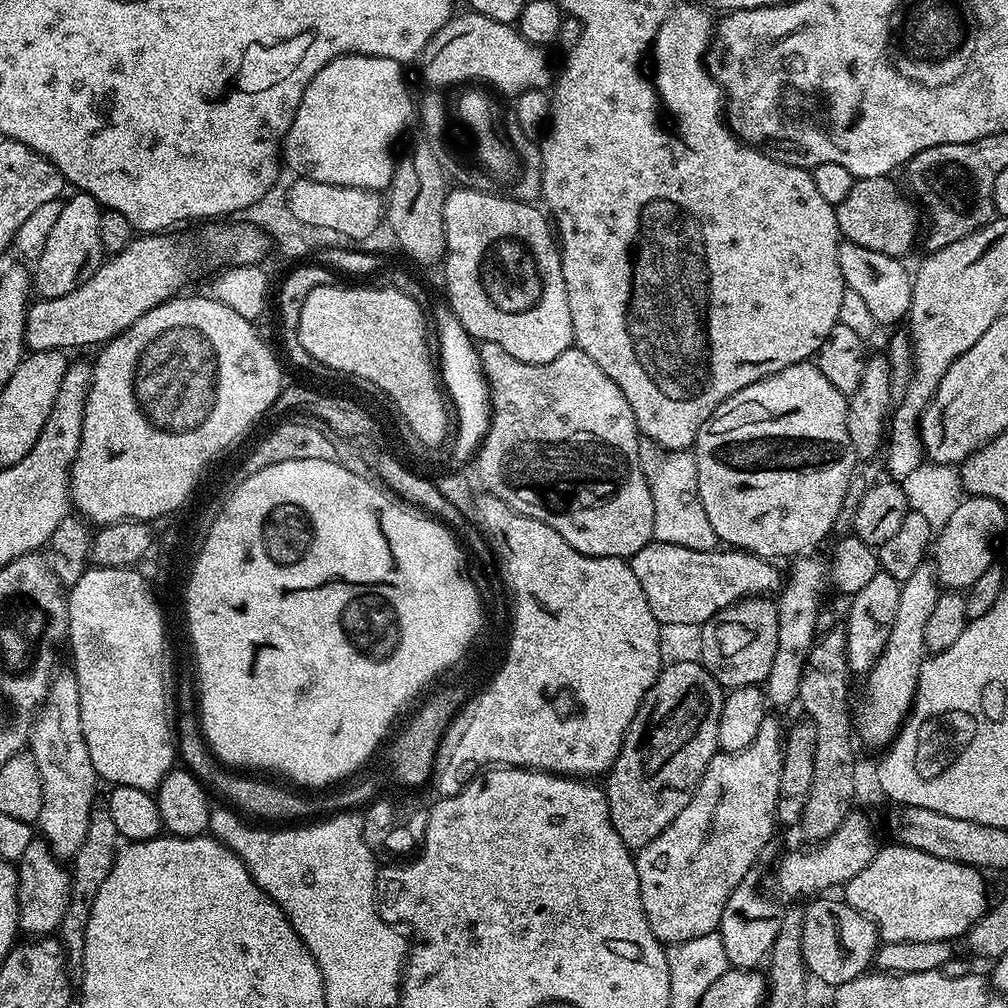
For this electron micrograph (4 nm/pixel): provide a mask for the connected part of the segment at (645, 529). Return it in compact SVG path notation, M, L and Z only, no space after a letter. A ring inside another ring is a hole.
M483 342L479 345L479 355L481 368L484 371L484 377L488 383L488 391L491 397L491 419L488 422L488 429L483 438L483 443L479 446L478 455L475 457L476 472L480 475L480 480L484 483L483 487L492 492L502 502L506 502L514 510L534 518L538 522L546 522L574 550L578 550L587 556L619 556L621 558L630 558L642 550L642 546L653 543L654 537L654 498L652 497L652 485L642 474L642 466L638 466L638 442L642 439L642 433L636 427L634 410L630 410L630 402L626 402L626 394L618 390L618 386L602 371L602 366L590 358L578 347L567 348L558 358L554 358L545 364L527 364L502 350L498 342Z

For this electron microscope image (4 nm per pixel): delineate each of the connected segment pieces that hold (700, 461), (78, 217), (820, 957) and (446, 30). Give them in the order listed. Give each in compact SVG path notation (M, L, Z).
M805 362L786 366L726 398L715 410L712 417L705 422L696 435L694 455L696 457L696 469L698 470L698 490L702 498L702 507L706 509L706 518L710 518L710 526L714 526L714 534L717 541L726 543L736 550L752 552L755 556L765 558L777 558L776 556L799 557L813 551L815 544L820 544L828 535L833 535L836 519L843 508L843 502L847 498L848 484L851 483L858 465L858 457L854 446L850 442L850 430L846 430L846 410L848 409L848 397L843 396L834 385L818 370L815 363Z
M77 191L66 200L42 254L34 262L34 288L41 297L58 298L70 294L83 280L88 280L102 263L100 247L100 213L102 205L92 196Z
M816 898L805 907L802 931L802 958L807 971L824 984L835 986L865 975L873 967L878 949L878 933L871 918L848 905L847 900Z
M464 10L461 16L459 13L447 20L428 44L423 57L424 80L436 90L444 90L447 84L456 84L459 80L483 82L488 86L493 84L498 91L515 98L521 92L540 90L545 87L544 83L549 83L544 52L543 47L522 38L513 25L494 22L494 18Z

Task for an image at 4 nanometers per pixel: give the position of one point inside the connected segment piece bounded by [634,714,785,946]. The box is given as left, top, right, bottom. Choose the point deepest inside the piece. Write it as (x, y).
(686, 875)

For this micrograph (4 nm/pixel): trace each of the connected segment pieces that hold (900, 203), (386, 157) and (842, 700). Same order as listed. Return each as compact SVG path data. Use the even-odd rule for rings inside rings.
M888 176L856 180L850 194L846 194L846 198L842 198L842 202L835 205L841 237L847 243L866 246L866 250L878 250L878 254L907 257L907 252L916 244L918 208L903 191L901 192Z
M339 56L331 60L322 70L314 74L314 78L306 86L302 94L302 102L292 119L290 130L284 136L282 145L282 160L285 165L288 164L296 171L297 177L305 180L317 180L326 182L334 186L346 186L347 188L367 188L369 190L384 190L392 183L392 174L396 171L397 161L392 160L392 143L404 132L404 127L414 120L414 98L408 93L408 88L404 85L404 76L402 65L397 60L390 58L378 58L377 56Z
M843 631L823 633L808 652L798 701L799 707L804 707L803 715L816 728L814 780L810 794L803 802L803 814L798 825L799 831L802 830L810 842L819 842L834 834L854 806L857 745L854 743L854 708L850 700L848 704L848 679L850 673Z

